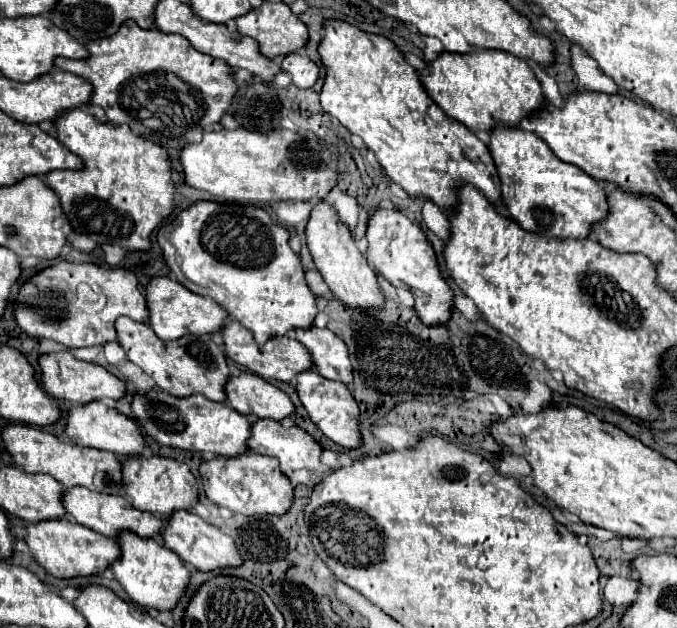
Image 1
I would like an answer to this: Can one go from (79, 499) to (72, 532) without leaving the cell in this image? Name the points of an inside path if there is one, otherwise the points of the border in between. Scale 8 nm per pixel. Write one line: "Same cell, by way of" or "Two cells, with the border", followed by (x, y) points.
Two cells, with the border (67, 516), (100, 535), (110, 539), (118, 539)

